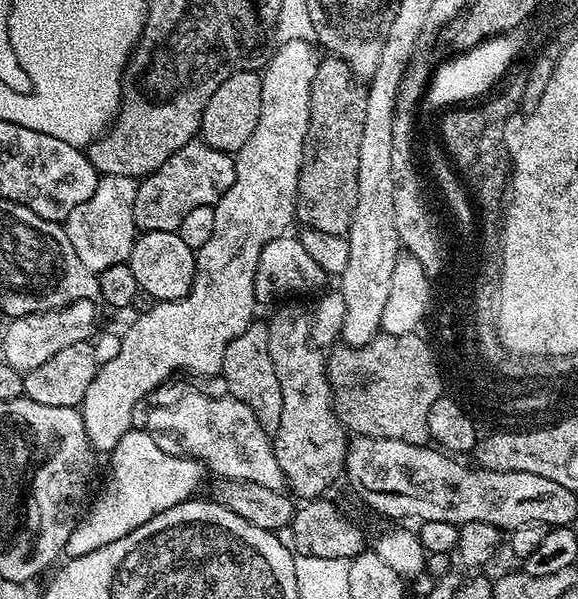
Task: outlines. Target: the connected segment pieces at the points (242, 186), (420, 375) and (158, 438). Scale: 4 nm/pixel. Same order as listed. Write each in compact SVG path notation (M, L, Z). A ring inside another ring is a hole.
M286 41L281 43L279 47L273 51L266 67L263 69L260 81L262 82L262 114L258 118L258 126L254 126L254 134L250 134L250 142L246 142L246 146L242 146L239 152L235 153L236 161L236 181L234 186L230 186L230 190L226 190L226 194L222 194L222 198L214 205L214 231L211 232L210 238L206 241L206 246L195 249L196 273L193 278L192 288L180 300L161 300L149 313L142 313L135 317L134 322L128 328L128 333L121 335L121 350L115 355L110 362L99 365L96 369L96 377L94 382L90 382L90 390L86 390L84 400L79 406L82 422L85 424L85 433L93 449L97 453L111 453L114 446L118 446L118 442L132 428L132 415L134 414L134 406L138 406L138 402L145 398L151 397L151 392L167 378L171 372L180 372L185 368L186 371L192 372L196 376L218 376L221 375L223 366L223 355L226 348L230 345L232 339L238 338L240 334L247 330L249 324L254 320L252 311L258 307L256 299L256 267L258 266L258 258L262 254L265 246L274 238L285 235L289 231L288 228L292 224L292 215L297 215L298 201L296 191L298 190L298 178L300 167L302 166L302 154L304 153L304 139L308 133L308 123L310 122L310 90L314 82L314 74L318 70L321 57L316 56L317 49L311 43L306 41Z
M381 331L366 346L336 346L326 356L332 407L345 429L362 436L428 444L430 406L445 391L440 364L419 334L392 336Z
M189 394L173 404L153 407L146 431L166 454L199 460L211 471L213 468L217 477L256 482L269 490L285 491L284 475L280 472L278 458L274 458L269 433L259 426L250 406L233 400L230 395L206 398Z

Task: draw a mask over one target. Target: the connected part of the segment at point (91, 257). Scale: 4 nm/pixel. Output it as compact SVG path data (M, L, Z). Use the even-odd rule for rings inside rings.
M101 176L94 194L82 206L76 206L68 217L62 222L62 227L70 238L70 246L74 246L78 258L82 258L82 266L86 266L91 272L99 274L110 266L127 264L130 254L134 250L134 242L138 235L138 229L134 222L134 198L138 198L138 180L135 176Z

